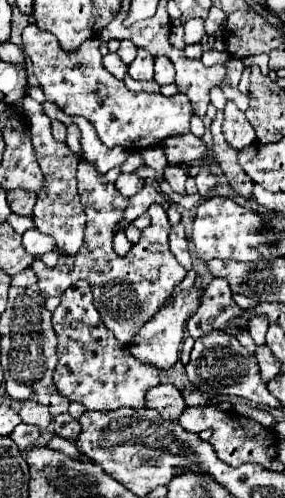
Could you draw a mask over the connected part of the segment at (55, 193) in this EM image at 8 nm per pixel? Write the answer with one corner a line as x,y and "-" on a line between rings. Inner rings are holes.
26,96
24,98
24,112
30,124
30,134
32,134
32,146
38,156
38,164
44,174
44,186
38,192
38,200
34,206
34,224
40,232
54,236
56,248
64,250
68,254
76,254
78,248
82,246
82,236
86,228
86,214
80,204
80,196
76,190
76,166
78,166
78,156
70,152
70,148
62,142
56,142
52,132
50,132
50,118
44,114
42,104
36,102
34,98

